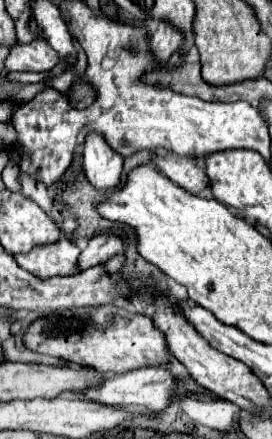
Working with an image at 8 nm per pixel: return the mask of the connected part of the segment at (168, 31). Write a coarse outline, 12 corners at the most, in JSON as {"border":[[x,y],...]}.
{"border":[[160,21],[152,35],[156,59],[168,61],[182,45],[182,31]]}

